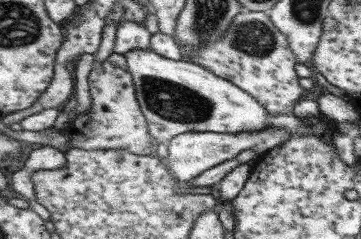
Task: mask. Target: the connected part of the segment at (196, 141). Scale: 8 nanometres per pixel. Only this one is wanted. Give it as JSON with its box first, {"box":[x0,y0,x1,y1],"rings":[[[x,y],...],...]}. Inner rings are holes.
{"box":[164,129,289,181],"rings":[[[265,129],[265,131],[249,131],[249,133],[228,133],[219,134],[210,131],[192,131],[175,136],[168,141],[168,156],[164,159],[167,167],[171,169],[175,179],[179,181],[191,181],[203,171],[221,165],[229,159],[235,159],[241,151],[251,149],[254,151],[255,158],[264,152],[283,143],[289,138],[289,131],[283,129]]]}

